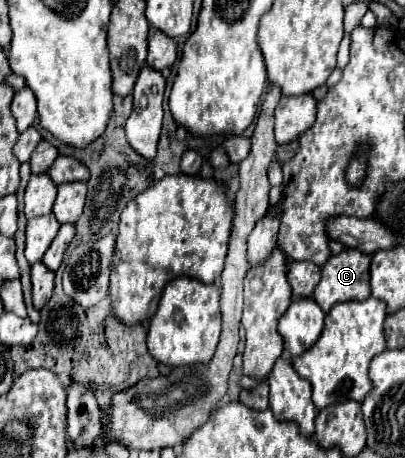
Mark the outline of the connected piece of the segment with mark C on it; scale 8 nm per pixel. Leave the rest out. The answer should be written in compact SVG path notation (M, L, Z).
M346 249L332 255L322 267L322 279L314 291L314 301L324 313L332 309L334 303L350 299L370 297L370 257L358 249Z

